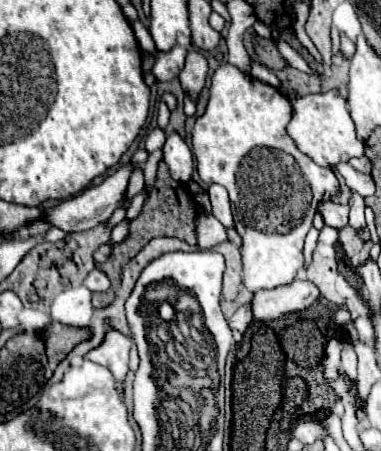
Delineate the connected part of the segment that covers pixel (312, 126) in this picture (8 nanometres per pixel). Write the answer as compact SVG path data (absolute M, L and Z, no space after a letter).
M327 91L305 97L291 97L293 101L293 119L287 127L287 133L297 143L297 147L309 155L315 163L325 167L335 167L339 161L349 161L353 157L363 157L363 141L355 135L355 123L351 121L347 101L339 91Z

